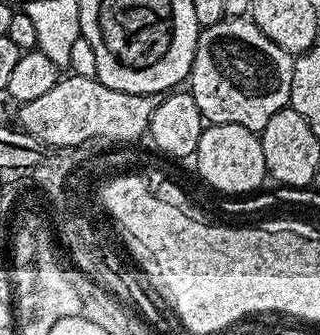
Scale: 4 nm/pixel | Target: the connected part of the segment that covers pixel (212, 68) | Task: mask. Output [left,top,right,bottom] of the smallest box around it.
[189,16,295,132]

